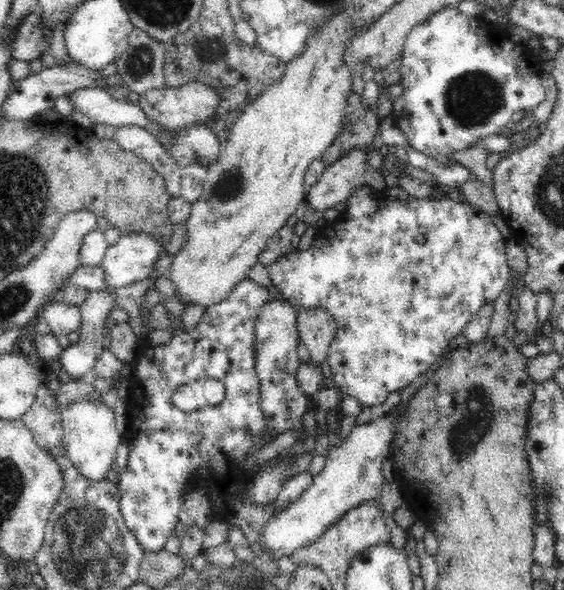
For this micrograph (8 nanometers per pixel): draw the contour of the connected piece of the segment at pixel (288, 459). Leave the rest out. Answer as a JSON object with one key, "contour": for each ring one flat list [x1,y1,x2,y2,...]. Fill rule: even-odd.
{"contour":[[245,277,233,287,229,297,223,301,213,303,205,309,197,327,191,331,183,331,180,327,172,329,172,338,165,344,153,346,148,336,138,338,137,355,133,373,127,380,129,387,128,412,129,428,125,436,128,444,128,460,119,481,115,482,119,500,120,515,125,520,125,526,140,541,145,552,162,549,169,534,175,530,180,512,180,497,195,488,205,488,209,491,211,471,214,473,217,495,229,497,237,494,247,494,257,504,271,504,279,495,283,484,287,482,287,468,295,461,295,455,285,455,273,459,273,465,267,471,245,473,241,471,241,461,249,454,254,454,257,449,272,442,275,437,270,437,266,429,266,419,260,406,261,388,257,372,254,370,256,357,256,321,261,307,269,301,269,289,261,286,251,278],[199,379,217,379,226,389,223,401,217,405,205,406,195,412,185,415,177,409,171,401,173,391,181,385,191,385]]}

